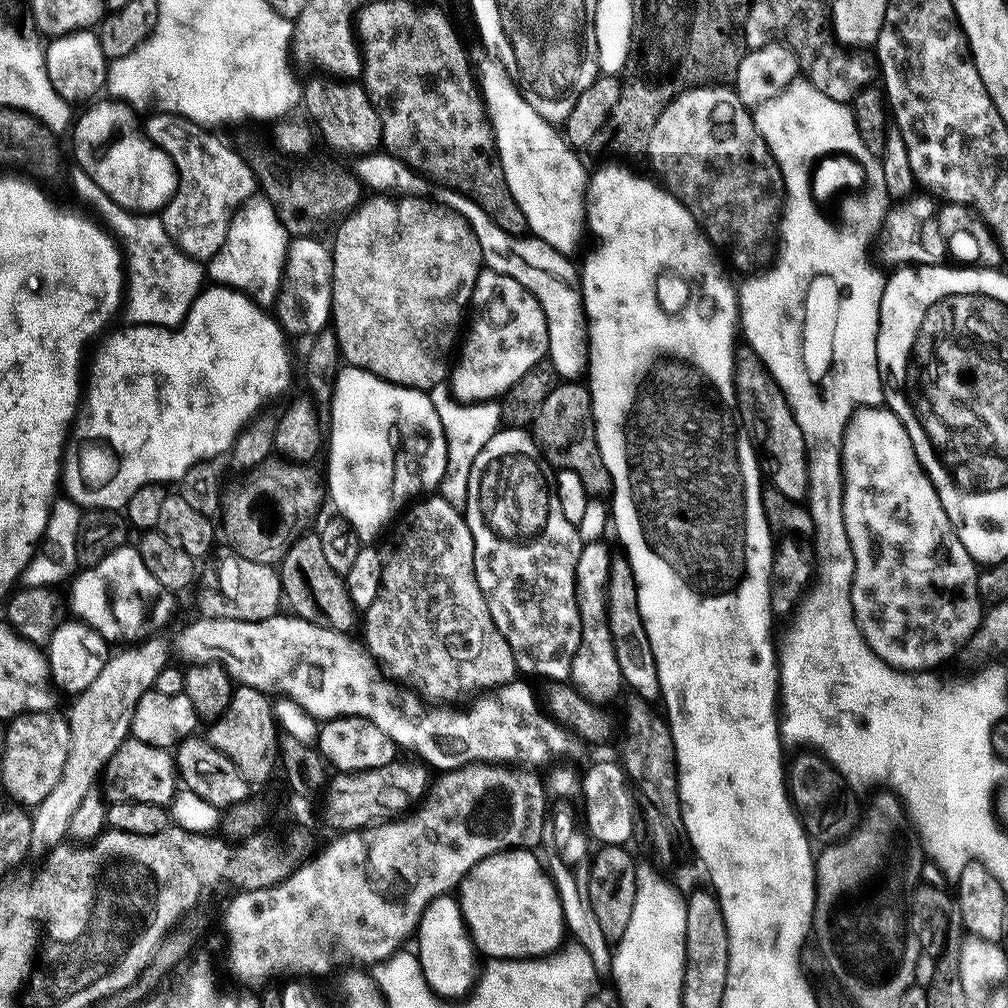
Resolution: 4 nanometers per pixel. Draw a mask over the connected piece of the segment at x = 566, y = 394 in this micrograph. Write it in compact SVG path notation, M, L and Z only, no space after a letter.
M560 382L556 389L546 398L542 410L536 415L534 432L546 453L549 464L557 469L565 468L574 470L578 478L582 478L582 486L592 498L604 498L612 491L612 475L606 470L606 462L598 450L598 438L596 437L596 419L592 413L592 393L580 382Z

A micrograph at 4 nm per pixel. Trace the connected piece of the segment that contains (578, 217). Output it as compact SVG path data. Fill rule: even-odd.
M487 58L482 64L482 86L488 89L494 96L494 102L486 106L490 124L496 137L497 155L503 168L503 176L514 200L518 202L523 216L527 220L527 229L542 241L550 244L552 248L560 253L570 256L578 246L578 234L586 230L587 225L587 189L590 183L588 170L585 170L580 162L575 149L568 143L567 139L560 133L551 121L548 121L528 102L522 98L515 88L512 80L505 73L505 68L494 58Z

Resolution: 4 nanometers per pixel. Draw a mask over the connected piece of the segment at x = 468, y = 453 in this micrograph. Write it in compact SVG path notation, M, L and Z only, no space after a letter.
M452 396L433 399L432 405L442 422L443 434L447 440L446 470L440 479L438 492L446 502L450 502L450 506L462 510L468 501L470 470L473 468L474 458L481 453L486 442L501 425L500 406L495 401L459 402Z

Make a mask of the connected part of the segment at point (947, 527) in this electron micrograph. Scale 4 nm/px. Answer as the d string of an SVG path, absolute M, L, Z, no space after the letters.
M860 406L853 411L844 425L842 445L842 471L844 483L844 518L846 534L849 536L850 549L853 551L856 573L852 580L852 604L856 612L857 626L860 627L868 645L873 648L886 663L896 668L902 668L906 672L918 672L921 670L936 670L939 664L944 664L960 647L967 645L982 619L982 601L980 591L976 585L978 575L977 561L962 546L930 478L924 472L924 468L918 462L914 446L910 442L910 434L906 434L904 423L892 413L891 408L879 406Z

